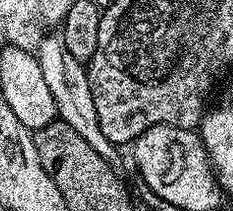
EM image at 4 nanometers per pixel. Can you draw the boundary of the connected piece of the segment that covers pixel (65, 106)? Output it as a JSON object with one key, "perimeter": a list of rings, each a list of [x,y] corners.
{"perimeter":[[[59,34],[44,36],[38,46],[37,55],[41,75],[44,76],[45,83],[48,84],[50,93],[53,94],[53,102],[59,111],[58,119],[73,126],[73,130],[77,130],[77,134],[81,134],[81,138],[85,138],[85,142],[89,142],[89,146],[93,146],[93,150],[97,150],[97,154],[101,154],[101,158],[114,161],[117,146],[113,142],[109,142],[109,138],[105,138],[105,134],[101,130],[101,122],[97,122],[97,106],[93,103],[93,90],[89,86],[84,61],[73,58],[73,54],[69,54],[69,50],[65,50],[65,42],[62,35]]]}

